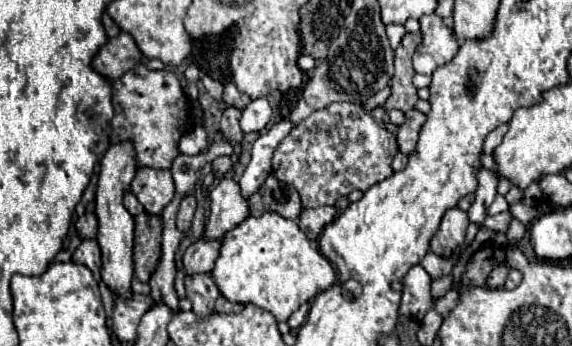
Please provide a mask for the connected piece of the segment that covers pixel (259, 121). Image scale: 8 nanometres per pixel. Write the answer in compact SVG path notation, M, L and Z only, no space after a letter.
M254 99L246 109L242 109L240 127L242 127L244 133L262 131L262 129L266 129L270 115L272 115L270 103L266 99Z

